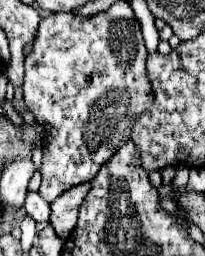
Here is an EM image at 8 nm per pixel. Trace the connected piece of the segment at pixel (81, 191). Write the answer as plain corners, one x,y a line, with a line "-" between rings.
76,185
76,189
68,189
68,193
62,193
56,201
52,201
52,221
50,223
56,229
58,237
62,237
62,233
70,233
76,227
78,211
88,191
90,191
90,185

